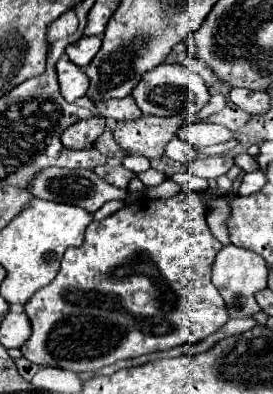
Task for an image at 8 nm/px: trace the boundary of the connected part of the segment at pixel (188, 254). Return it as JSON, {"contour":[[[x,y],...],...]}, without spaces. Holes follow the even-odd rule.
{"contour":[[[222,175],[214,189],[200,193],[180,191],[170,199],[136,199],[110,217],[92,221],[86,227],[84,243],[80,247],[70,247],[64,253],[56,279],[36,291],[24,305],[32,323],[32,335],[22,345],[24,357],[38,365],[70,369],[76,373],[98,371],[120,359],[172,349],[182,343],[198,343],[220,329],[230,315],[224,307],[224,299],[210,281],[210,271],[222,243],[210,233],[204,199],[208,199],[208,195],[224,195],[230,189],[232,181]],[[136,293],[146,293],[148,301],[138,305],[134,301]]]}

